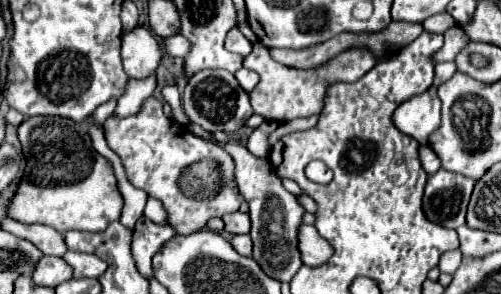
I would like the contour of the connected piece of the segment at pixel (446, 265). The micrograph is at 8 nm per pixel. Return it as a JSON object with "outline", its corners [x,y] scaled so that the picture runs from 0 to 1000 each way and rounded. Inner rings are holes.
{"outline":[[[896,850],[896,857],[888,857],[888,864],[880,871],[880,884],[876,884],[876,918],[904,932],[904,925],[916,912],[916,898],[920,898],[920,857],[916,857],[916,850]]]}

